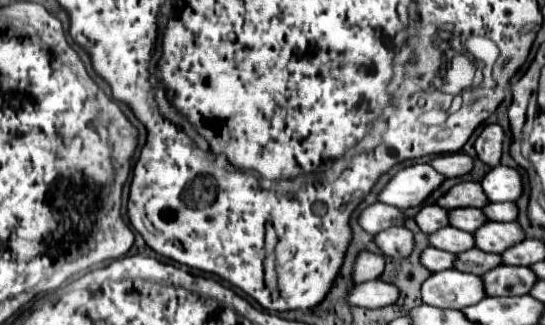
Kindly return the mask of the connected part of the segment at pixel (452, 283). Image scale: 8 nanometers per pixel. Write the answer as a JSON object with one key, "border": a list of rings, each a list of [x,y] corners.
{"border":[[[457,269],[433,273],[421,287],[423,303],[439,309],[465,309],[487,297],[483,279]]]}

